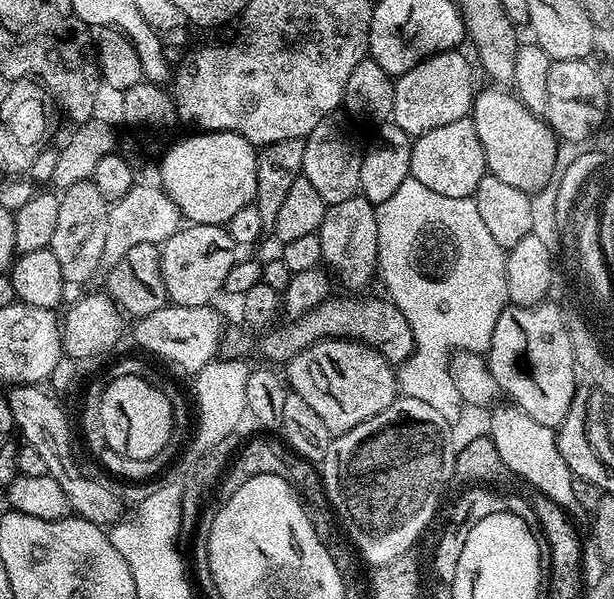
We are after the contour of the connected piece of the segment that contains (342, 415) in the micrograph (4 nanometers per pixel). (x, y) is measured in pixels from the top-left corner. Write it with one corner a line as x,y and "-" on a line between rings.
326,339
317,341
287,363
287,385
299,394
323,419
333,435
359,427
371,415
379,415
399,396
399,382
394,366
377,349
357,341

